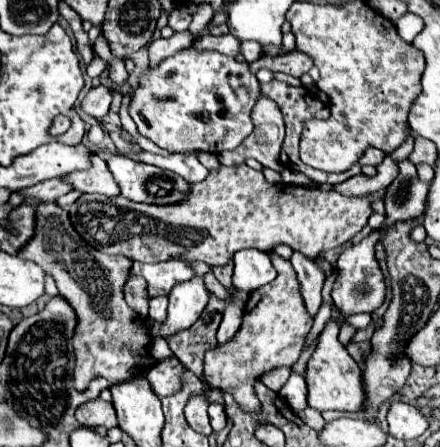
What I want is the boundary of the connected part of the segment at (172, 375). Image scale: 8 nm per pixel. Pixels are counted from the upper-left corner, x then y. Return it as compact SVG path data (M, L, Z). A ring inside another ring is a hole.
M176 356L164 358L164 360L158 360L148 370L148 382L152 384L158 396L170 396L182 390L184 386L182 372L186 372L186 366L182 366L182 362Z

